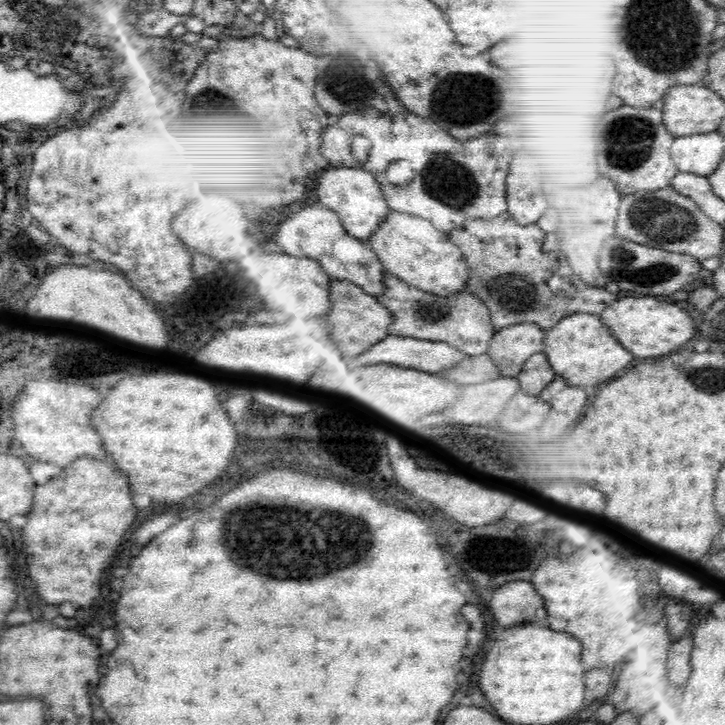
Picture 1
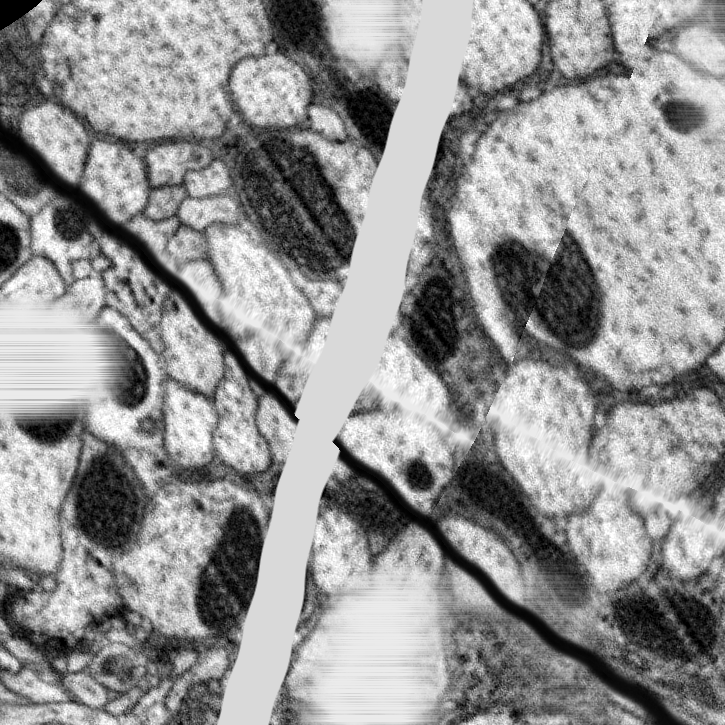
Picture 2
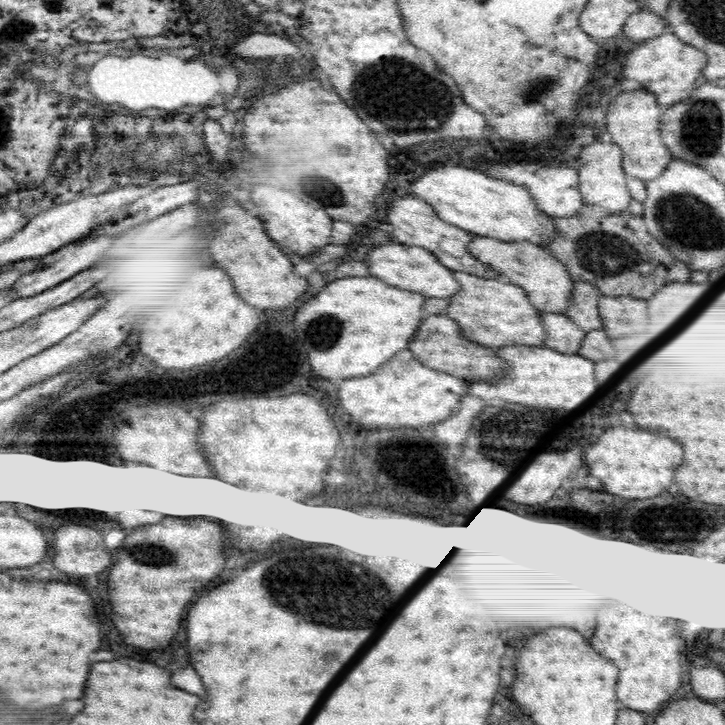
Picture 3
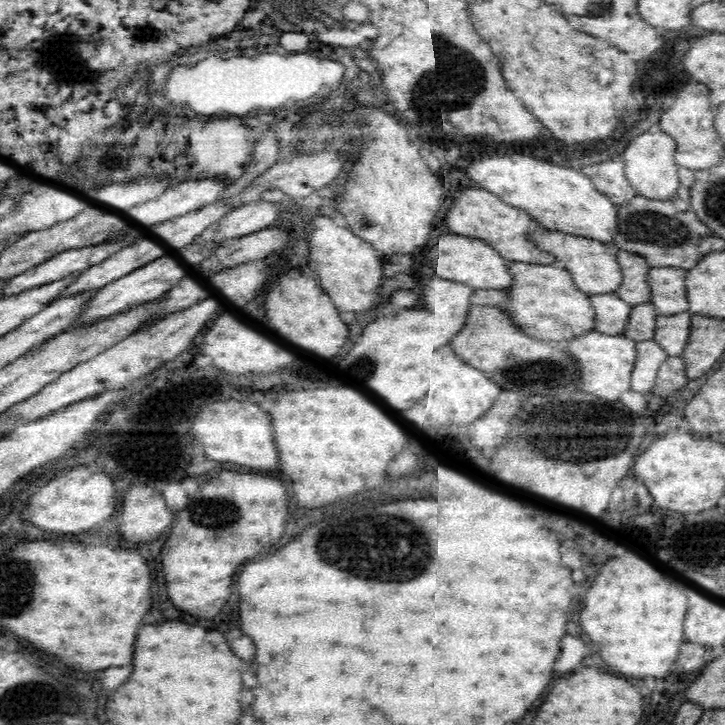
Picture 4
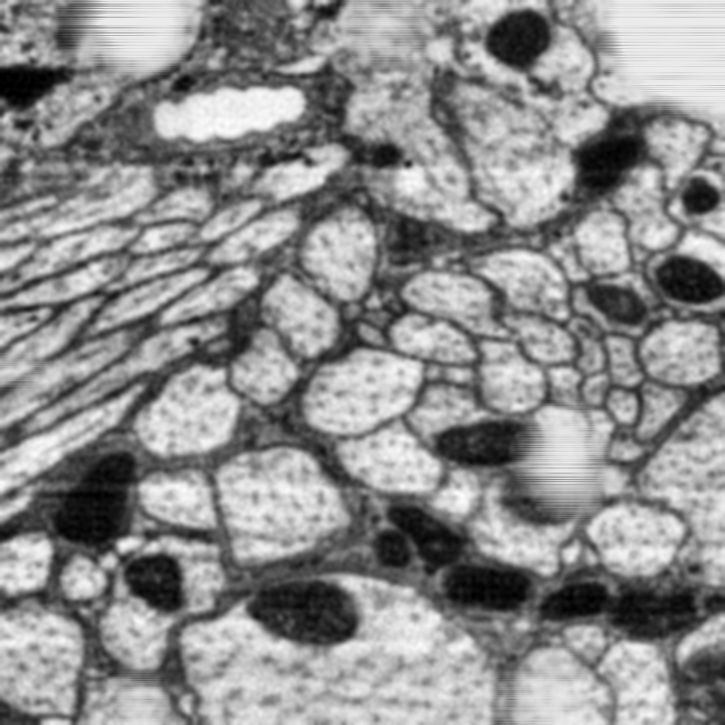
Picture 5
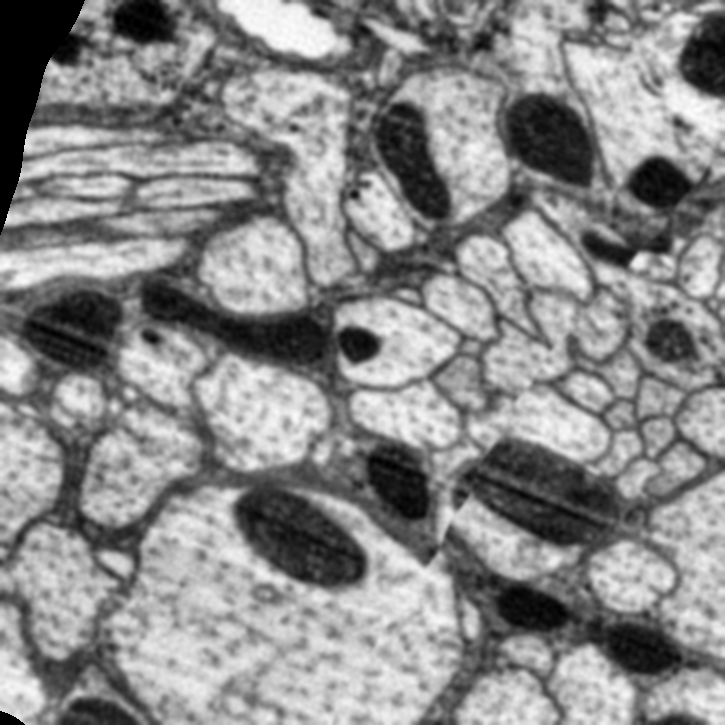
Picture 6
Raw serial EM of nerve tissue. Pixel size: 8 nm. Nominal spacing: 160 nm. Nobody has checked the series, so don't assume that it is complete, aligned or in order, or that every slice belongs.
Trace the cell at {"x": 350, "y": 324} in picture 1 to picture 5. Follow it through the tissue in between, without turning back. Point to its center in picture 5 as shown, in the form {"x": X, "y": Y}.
{"x": 507, "y": 382}

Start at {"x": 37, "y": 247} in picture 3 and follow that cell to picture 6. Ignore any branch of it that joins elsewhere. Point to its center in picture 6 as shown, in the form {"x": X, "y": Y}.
{"x": 39, "y": 141}

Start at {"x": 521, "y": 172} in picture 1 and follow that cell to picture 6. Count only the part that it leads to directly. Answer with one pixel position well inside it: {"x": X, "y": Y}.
{"x": 699, "y": 270}

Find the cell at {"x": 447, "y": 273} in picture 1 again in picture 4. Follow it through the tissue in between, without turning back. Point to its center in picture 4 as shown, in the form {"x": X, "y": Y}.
{"x": 593, "y": 267}

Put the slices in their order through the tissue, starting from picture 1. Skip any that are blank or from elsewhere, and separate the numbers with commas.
1, 2, 6, 3, 4, 5

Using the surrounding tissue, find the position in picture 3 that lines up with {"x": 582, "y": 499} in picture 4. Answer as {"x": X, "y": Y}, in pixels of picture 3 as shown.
{"x": 542, "y": 483}

